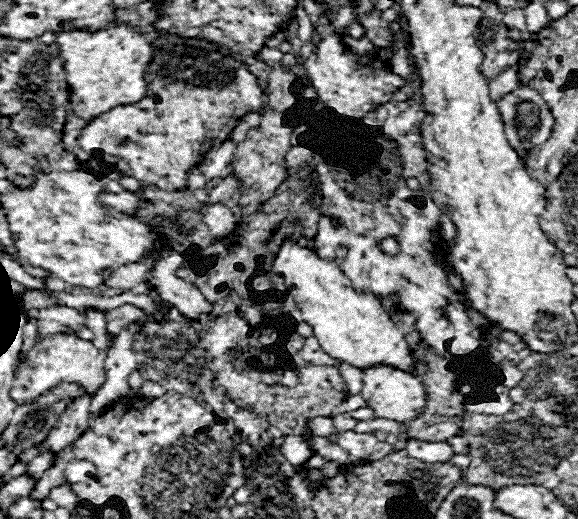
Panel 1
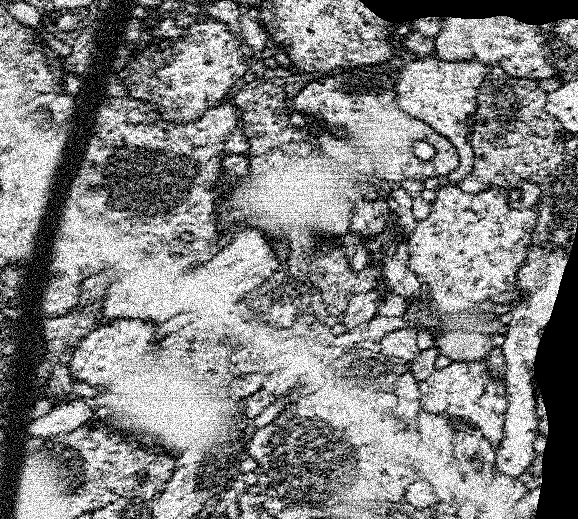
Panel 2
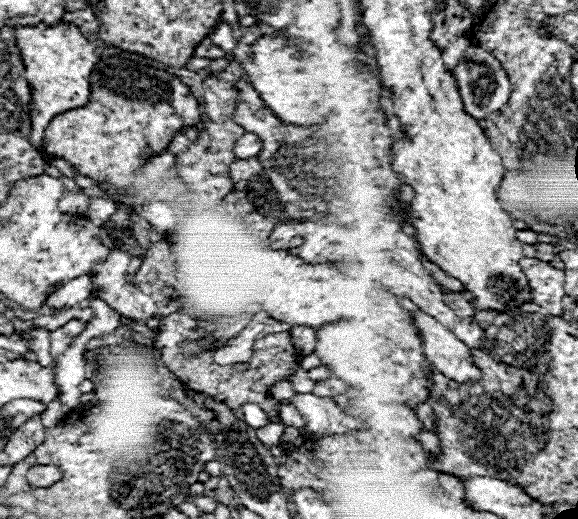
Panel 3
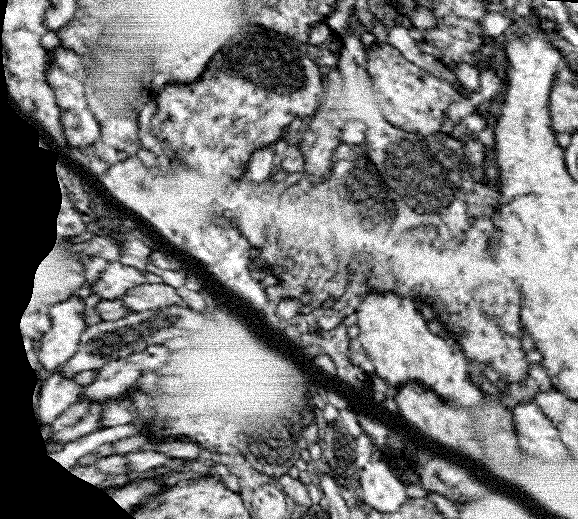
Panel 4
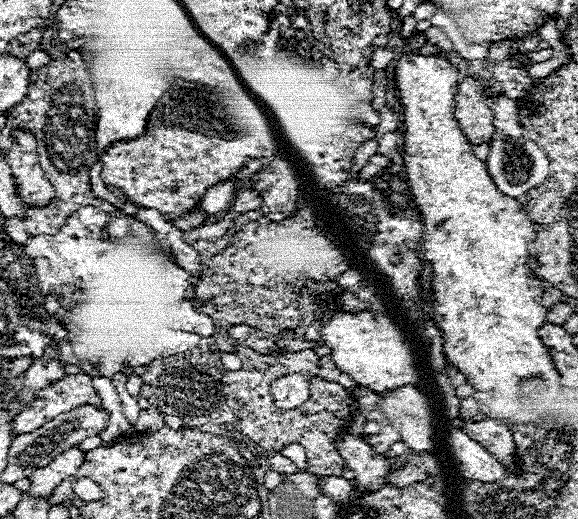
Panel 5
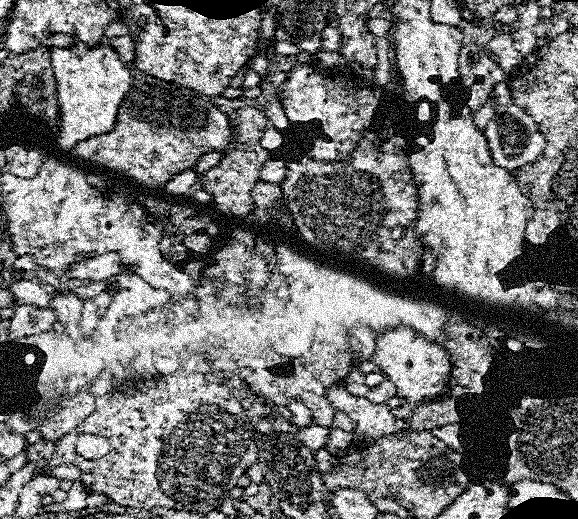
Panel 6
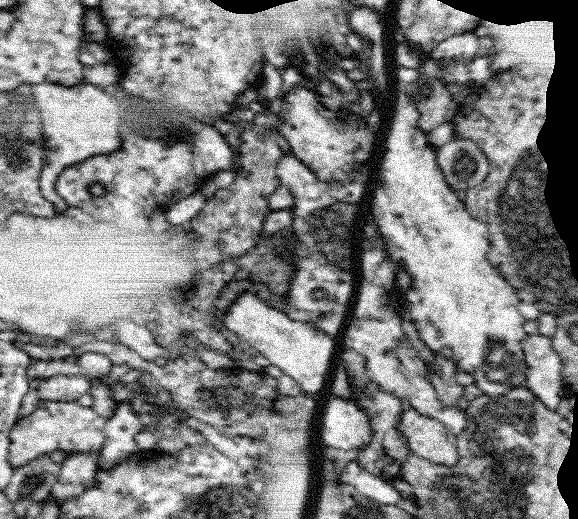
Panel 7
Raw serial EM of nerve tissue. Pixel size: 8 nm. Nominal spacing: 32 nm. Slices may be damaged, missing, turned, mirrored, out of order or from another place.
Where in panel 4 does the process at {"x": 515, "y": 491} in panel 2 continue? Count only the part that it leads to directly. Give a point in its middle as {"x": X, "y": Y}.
{"x": 55, "y": 398}

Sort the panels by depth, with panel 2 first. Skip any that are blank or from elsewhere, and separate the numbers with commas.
2, 7, 1, 3, 6, 5, 4

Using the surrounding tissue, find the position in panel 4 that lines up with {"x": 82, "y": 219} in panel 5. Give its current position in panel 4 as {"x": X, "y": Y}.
{"x": 123, "y": 169}

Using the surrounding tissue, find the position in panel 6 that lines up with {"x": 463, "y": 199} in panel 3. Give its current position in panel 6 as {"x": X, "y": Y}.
{"x": 487, "y": 255}

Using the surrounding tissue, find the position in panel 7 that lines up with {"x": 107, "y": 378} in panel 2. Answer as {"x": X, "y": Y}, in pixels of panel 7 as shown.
{"x": 332, "y": 441}

